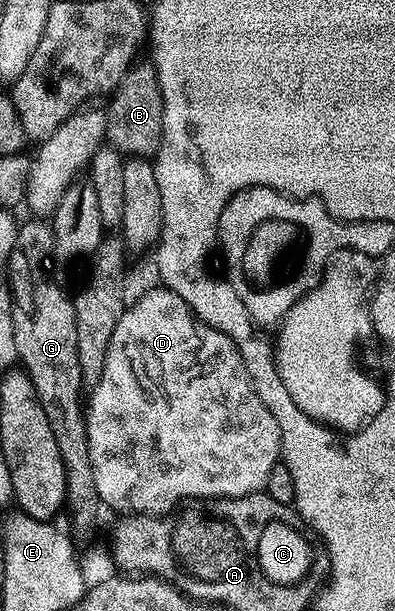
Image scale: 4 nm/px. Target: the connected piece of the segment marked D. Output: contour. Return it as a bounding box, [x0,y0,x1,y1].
[86,287,281,518]

